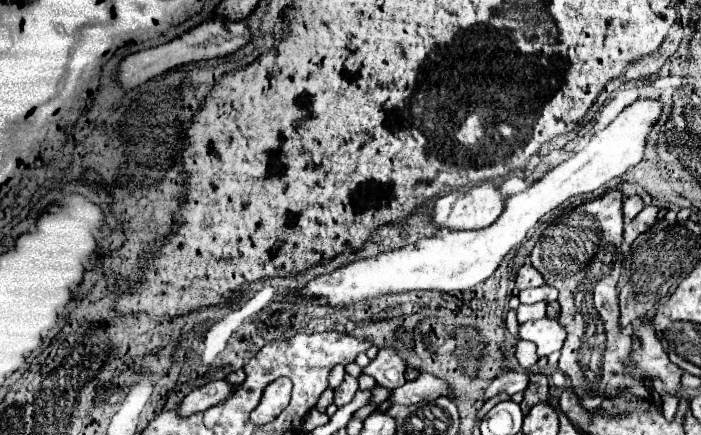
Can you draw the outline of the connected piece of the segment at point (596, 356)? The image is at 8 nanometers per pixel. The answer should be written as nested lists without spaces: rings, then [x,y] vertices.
[[[610,190],[604,196],[584,202],[576,208],[564,210],[554,222],[550,222],[542,236],[538,238],[530,260],[534,268],[544,276],[548,286],[554,286],[558,294],[558,304],[562,308],[560,312],[560,326],[566,330],[566,340],[562,346],[562,356],[558,362],[558,368],[562,374],[570,378],[570,388],[576,388],[582,396],[614,396],[616,392],[622,392],[624,388],[634,392],[636,396],[652,398],[648,388],[640,384],[640,380],[626,374],[628,358],[632,358],[632,336],[622,334],[620,326],[620,306],[618,306],[618,292],[616,284],[622,274],[622,232],[624,232],[624,216],[622,216],[622,204],[624,194],[620,190]]]

